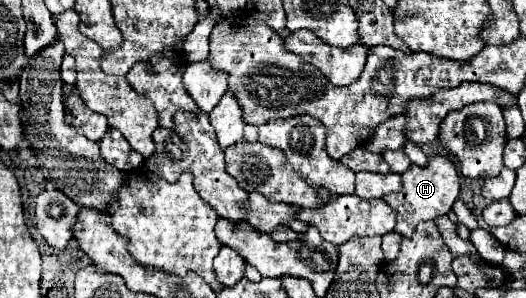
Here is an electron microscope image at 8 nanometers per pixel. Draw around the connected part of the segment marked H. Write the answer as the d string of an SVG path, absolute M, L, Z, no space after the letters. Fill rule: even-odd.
M436 155L436 157L430 157L428 167L412 165L402 175L402 191L384 195L382 199L396 211L394 231L402 237L412 237L412 233L416 231L416 225L420 221L430 221L440 215L446 215L452 209L454 201L458 199L458 191L460 191L460 177L456 173L456 167L452 165L452 161L448 157Z

